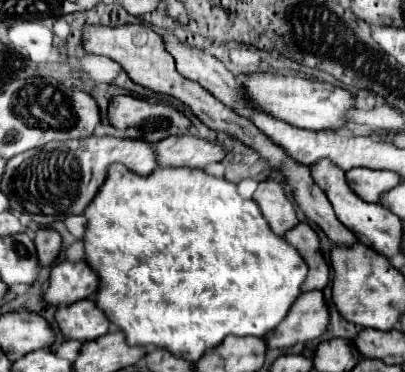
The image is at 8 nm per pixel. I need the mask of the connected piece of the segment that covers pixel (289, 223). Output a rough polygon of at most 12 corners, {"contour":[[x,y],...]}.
{"contour":[[272,178],[254,202],[276,236],[298,224],[294,206]]}

